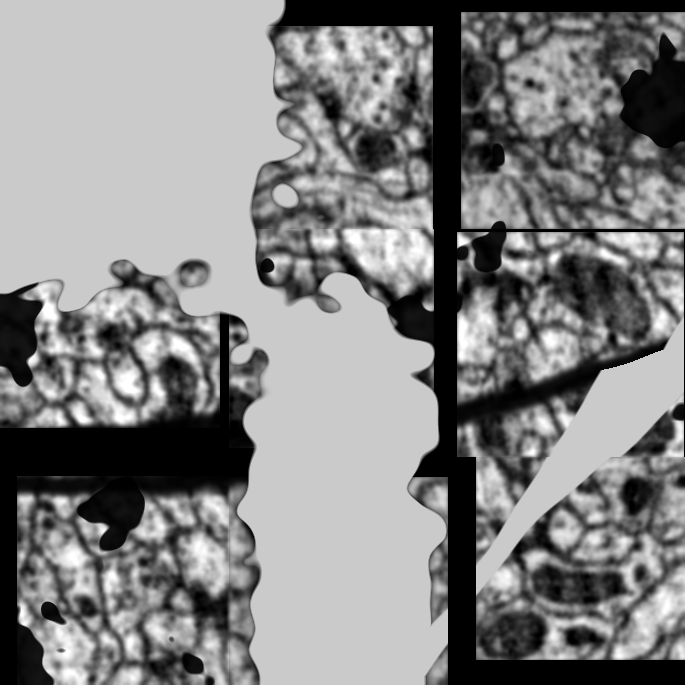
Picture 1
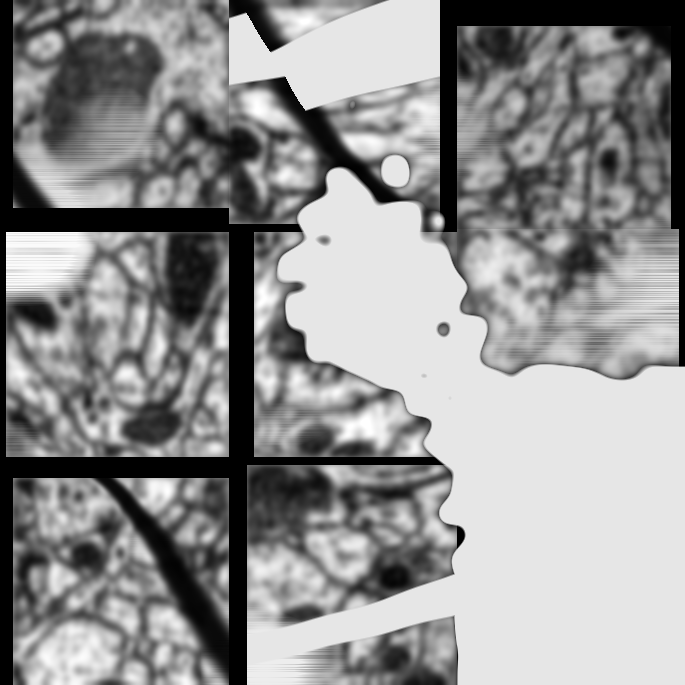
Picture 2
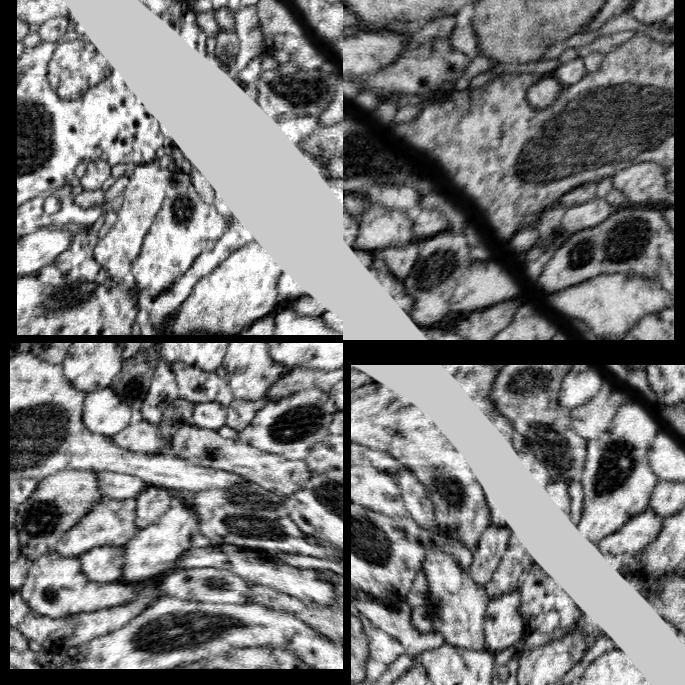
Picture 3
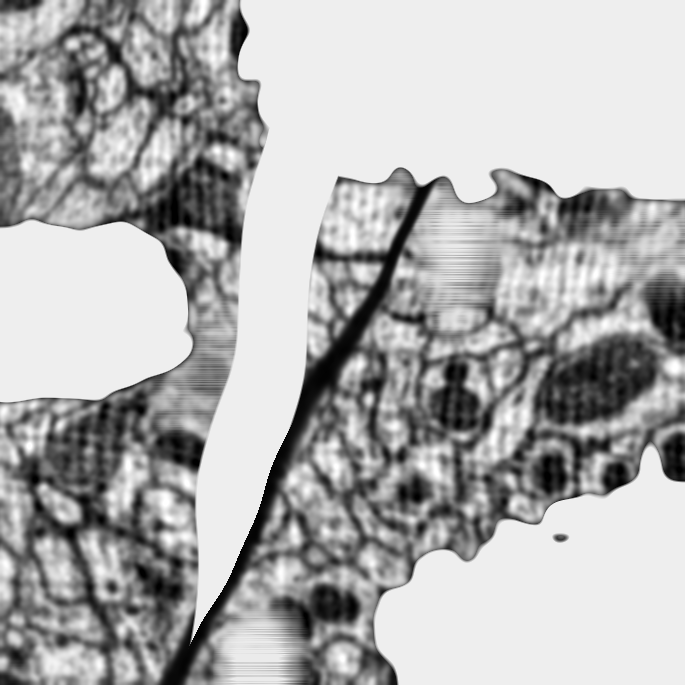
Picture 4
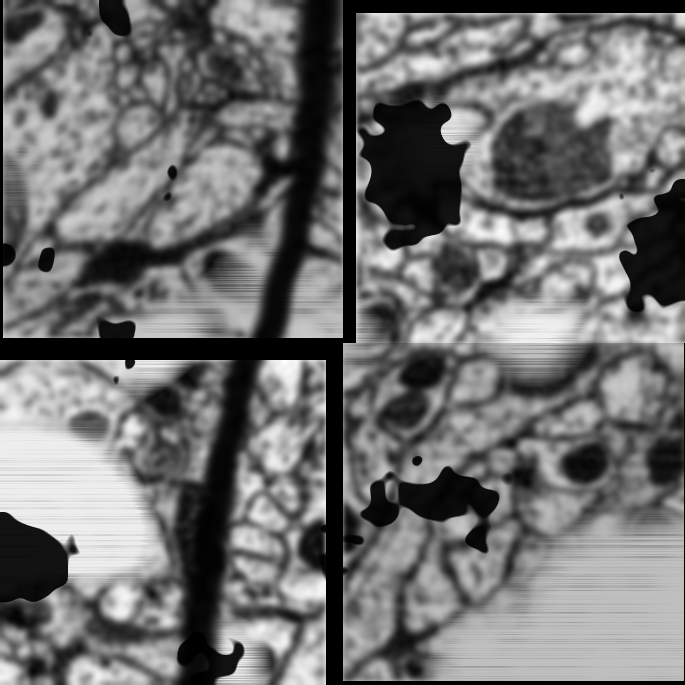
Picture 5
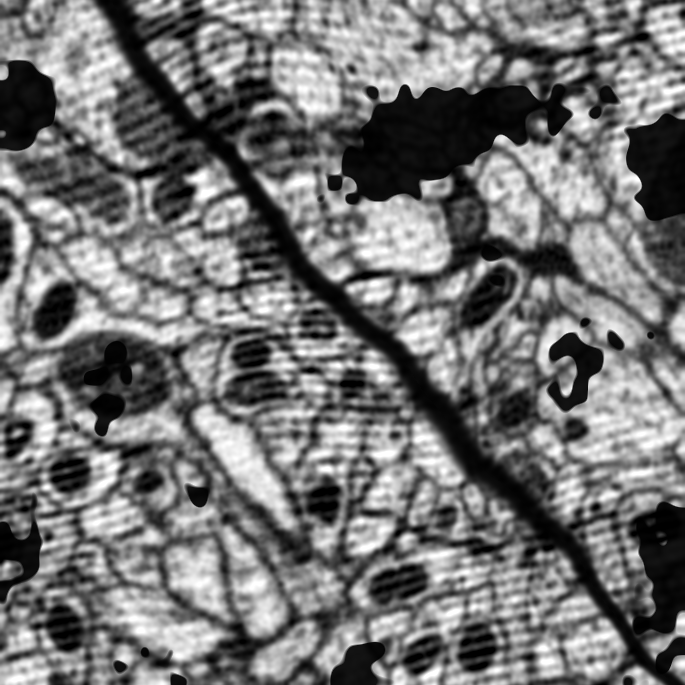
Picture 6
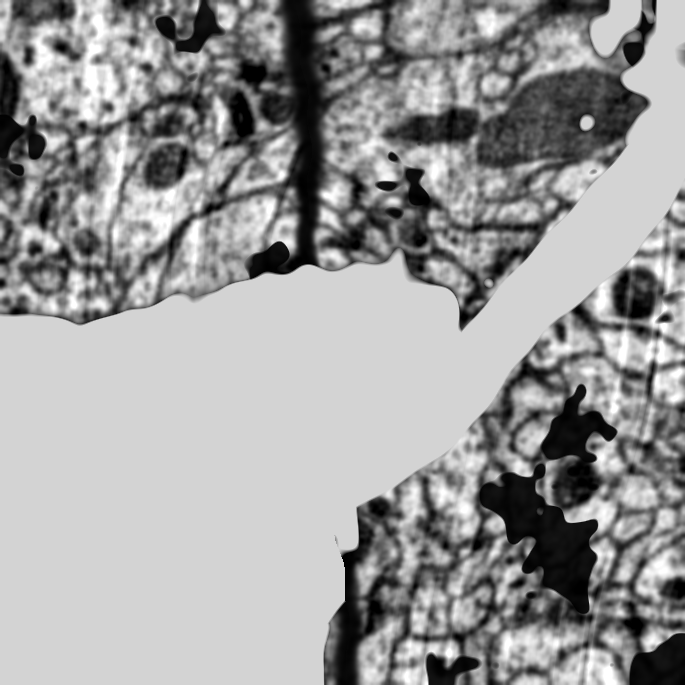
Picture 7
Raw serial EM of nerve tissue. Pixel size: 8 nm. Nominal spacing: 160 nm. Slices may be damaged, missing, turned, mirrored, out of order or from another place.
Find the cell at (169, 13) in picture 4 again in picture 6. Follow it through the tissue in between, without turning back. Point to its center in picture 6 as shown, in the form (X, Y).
(569, 33)

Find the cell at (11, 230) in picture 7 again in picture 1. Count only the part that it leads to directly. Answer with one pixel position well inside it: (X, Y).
(590, 288)

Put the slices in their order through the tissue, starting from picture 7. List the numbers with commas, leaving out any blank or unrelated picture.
7, 3, 1, 2, 5, 6, 4

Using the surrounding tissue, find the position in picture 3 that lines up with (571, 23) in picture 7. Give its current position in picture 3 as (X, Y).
(625, 41)

